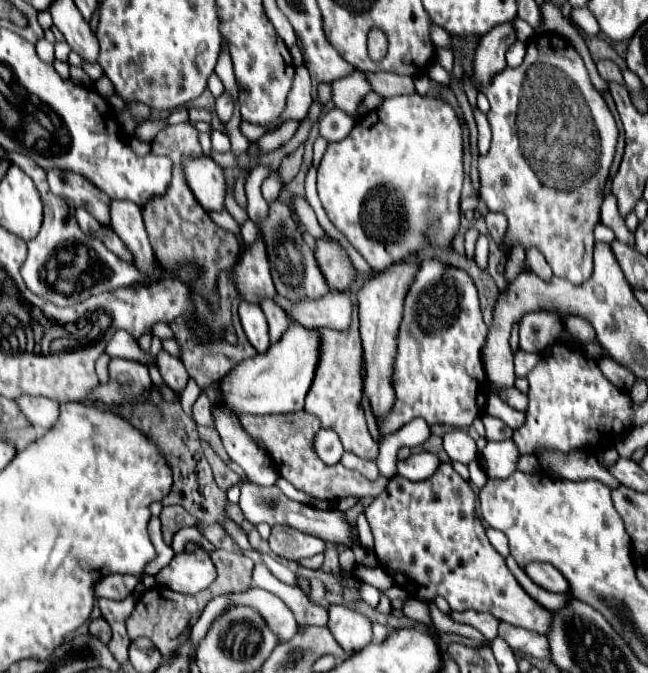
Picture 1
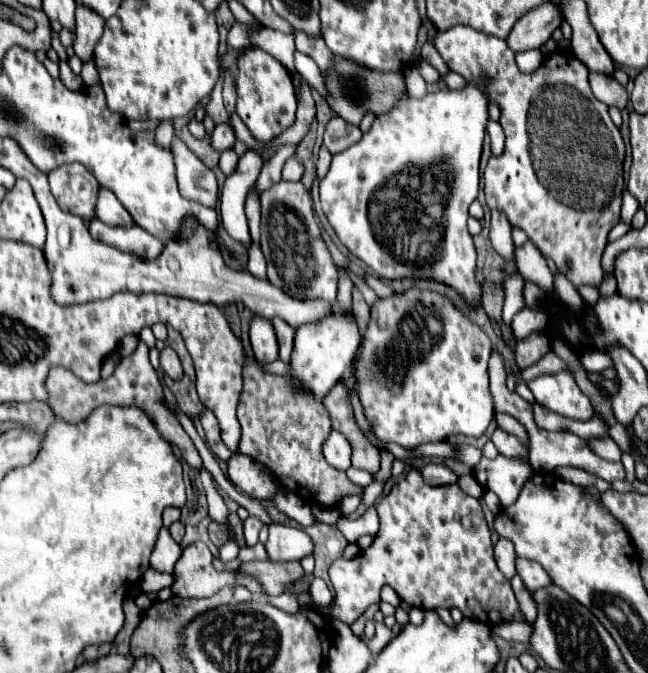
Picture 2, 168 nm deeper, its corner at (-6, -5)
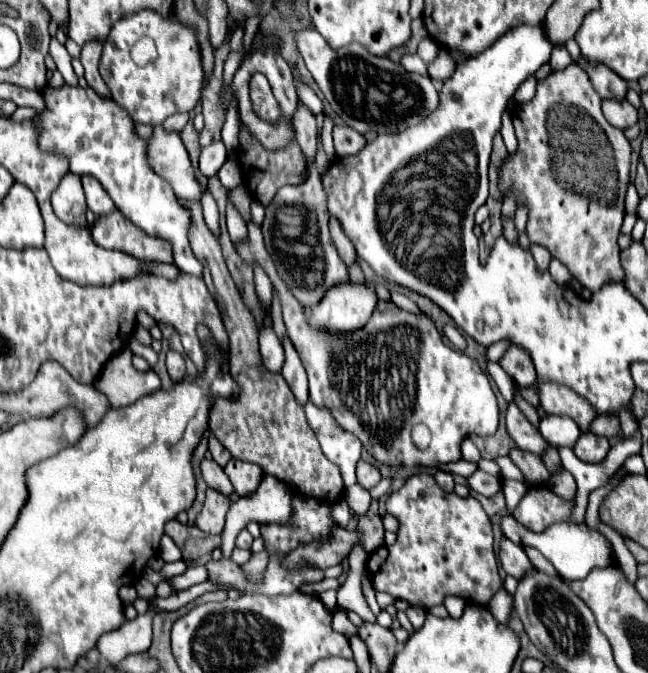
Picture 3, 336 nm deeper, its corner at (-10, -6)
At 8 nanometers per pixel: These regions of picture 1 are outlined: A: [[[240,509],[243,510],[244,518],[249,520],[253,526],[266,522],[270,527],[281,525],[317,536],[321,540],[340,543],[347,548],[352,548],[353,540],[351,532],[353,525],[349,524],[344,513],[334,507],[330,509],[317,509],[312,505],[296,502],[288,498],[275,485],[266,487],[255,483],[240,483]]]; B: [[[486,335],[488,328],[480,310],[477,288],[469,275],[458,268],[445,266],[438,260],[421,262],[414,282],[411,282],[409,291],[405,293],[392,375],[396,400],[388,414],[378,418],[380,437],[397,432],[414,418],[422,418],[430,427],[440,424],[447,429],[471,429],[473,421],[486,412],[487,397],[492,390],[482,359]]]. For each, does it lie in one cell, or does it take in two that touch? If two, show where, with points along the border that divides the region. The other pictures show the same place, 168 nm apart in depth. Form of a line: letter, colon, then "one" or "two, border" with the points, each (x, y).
A: one
B: one

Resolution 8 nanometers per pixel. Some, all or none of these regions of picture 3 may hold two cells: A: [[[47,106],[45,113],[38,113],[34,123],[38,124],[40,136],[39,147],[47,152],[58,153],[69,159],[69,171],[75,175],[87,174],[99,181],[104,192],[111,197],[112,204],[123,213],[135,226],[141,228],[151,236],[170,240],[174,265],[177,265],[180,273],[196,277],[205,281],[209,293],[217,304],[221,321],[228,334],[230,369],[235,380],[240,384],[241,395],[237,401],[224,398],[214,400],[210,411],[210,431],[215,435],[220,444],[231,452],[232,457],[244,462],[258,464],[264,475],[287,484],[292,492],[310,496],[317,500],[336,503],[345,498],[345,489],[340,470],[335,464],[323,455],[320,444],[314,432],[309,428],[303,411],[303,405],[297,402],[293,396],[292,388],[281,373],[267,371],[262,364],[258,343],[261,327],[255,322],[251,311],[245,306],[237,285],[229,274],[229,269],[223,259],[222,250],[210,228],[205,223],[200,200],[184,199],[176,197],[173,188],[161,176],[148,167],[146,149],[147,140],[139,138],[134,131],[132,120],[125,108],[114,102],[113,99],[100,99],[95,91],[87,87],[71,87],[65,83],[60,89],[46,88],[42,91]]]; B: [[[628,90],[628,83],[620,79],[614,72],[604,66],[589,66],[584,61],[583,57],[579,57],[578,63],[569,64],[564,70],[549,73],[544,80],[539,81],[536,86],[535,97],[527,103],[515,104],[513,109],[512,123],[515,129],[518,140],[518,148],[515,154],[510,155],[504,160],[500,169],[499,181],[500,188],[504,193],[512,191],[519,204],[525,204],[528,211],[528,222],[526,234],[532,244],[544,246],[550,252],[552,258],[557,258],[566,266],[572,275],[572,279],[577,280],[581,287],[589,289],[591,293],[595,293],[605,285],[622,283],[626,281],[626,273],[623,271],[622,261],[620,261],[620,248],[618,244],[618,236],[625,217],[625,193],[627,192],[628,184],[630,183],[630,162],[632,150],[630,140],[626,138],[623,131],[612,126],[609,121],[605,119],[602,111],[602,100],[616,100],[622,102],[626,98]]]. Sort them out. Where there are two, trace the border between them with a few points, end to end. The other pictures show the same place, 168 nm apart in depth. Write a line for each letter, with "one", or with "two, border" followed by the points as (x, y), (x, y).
A: two, border (177, 197), (178, 203), (189, 215), (187, 243), (203, 265), (202, 279)
B: two, border (578, 63), (586, 72), (592, 87), (602, 99)

